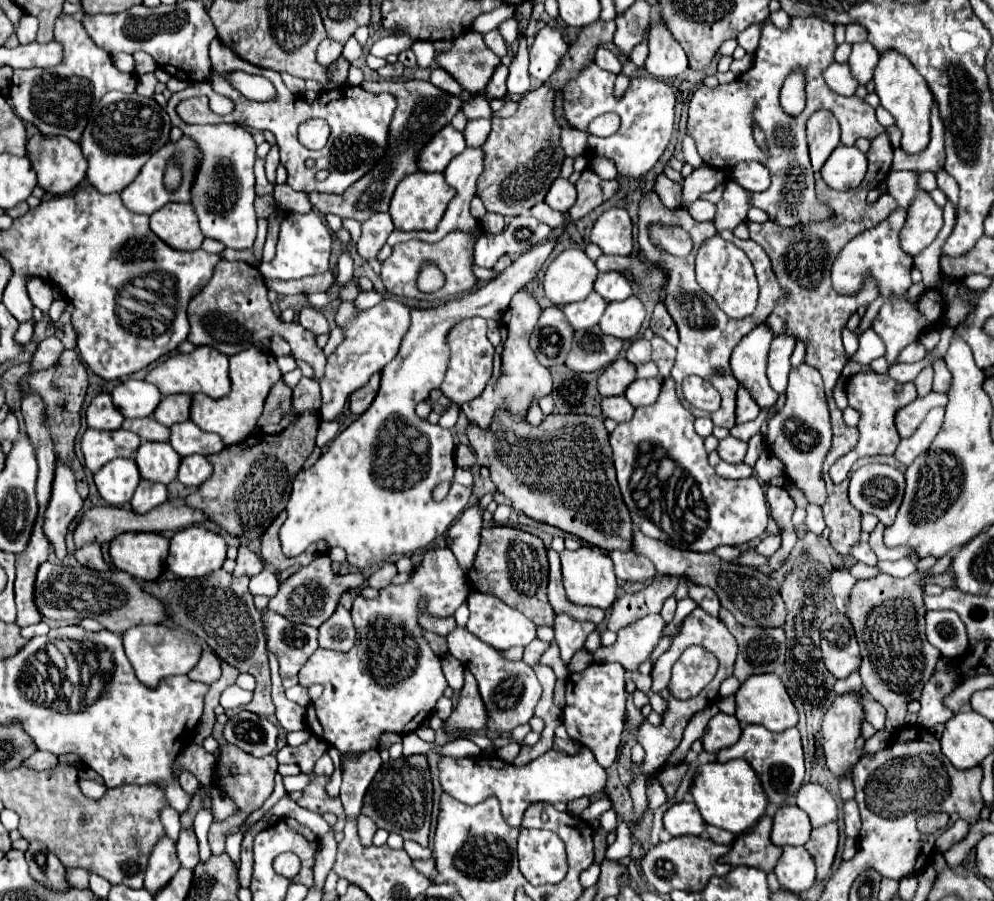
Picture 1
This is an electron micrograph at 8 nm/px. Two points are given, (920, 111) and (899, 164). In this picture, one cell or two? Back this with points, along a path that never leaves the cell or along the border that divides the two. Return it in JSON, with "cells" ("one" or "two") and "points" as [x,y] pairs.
{"cells":"two","points":[[901,147],[903,151],[910,154],[924,151],[924,148],[928,147],[931,132],[931,109],[933,101],[935,101]]}

